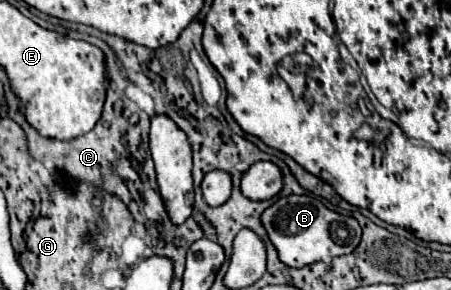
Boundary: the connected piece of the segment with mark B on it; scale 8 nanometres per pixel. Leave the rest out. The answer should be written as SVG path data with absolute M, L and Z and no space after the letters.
M311 195L279 197L261 215L261 219L269 233L269 239L277 247L279 259L289 267L305 267L329 257L353 253L361 241L361 227L355 217L331 211Z

